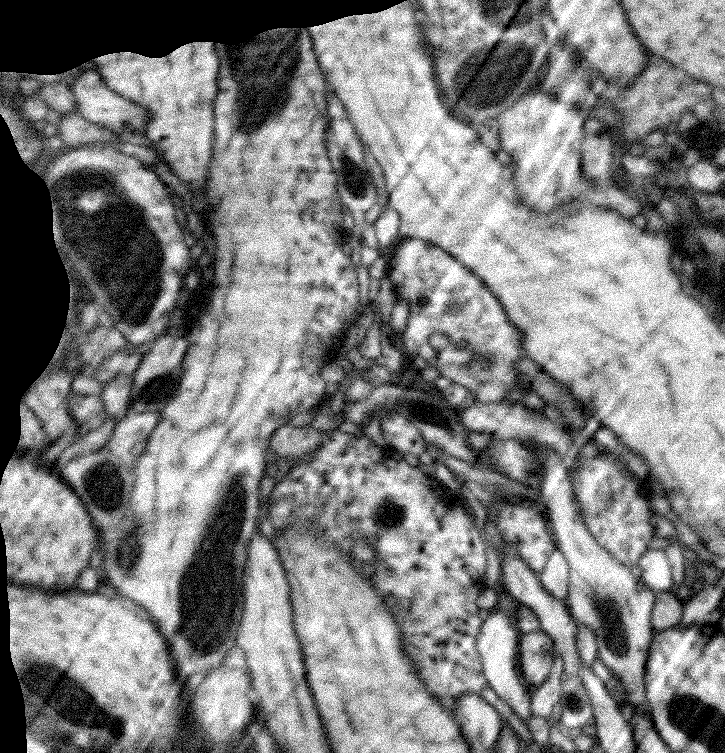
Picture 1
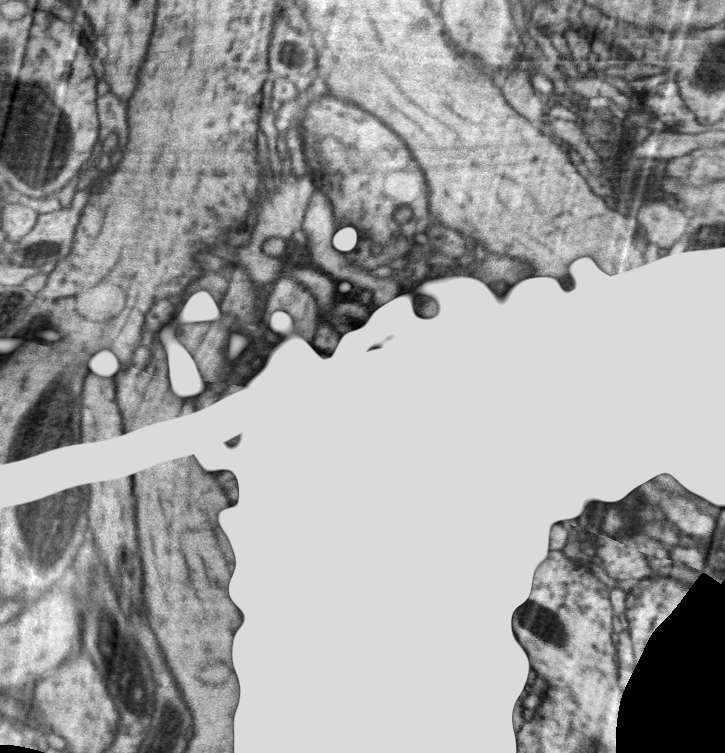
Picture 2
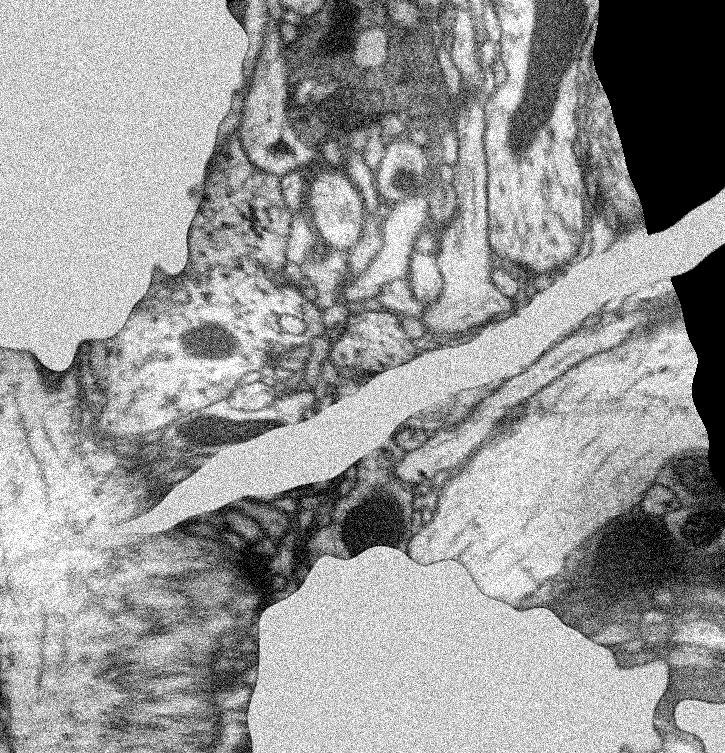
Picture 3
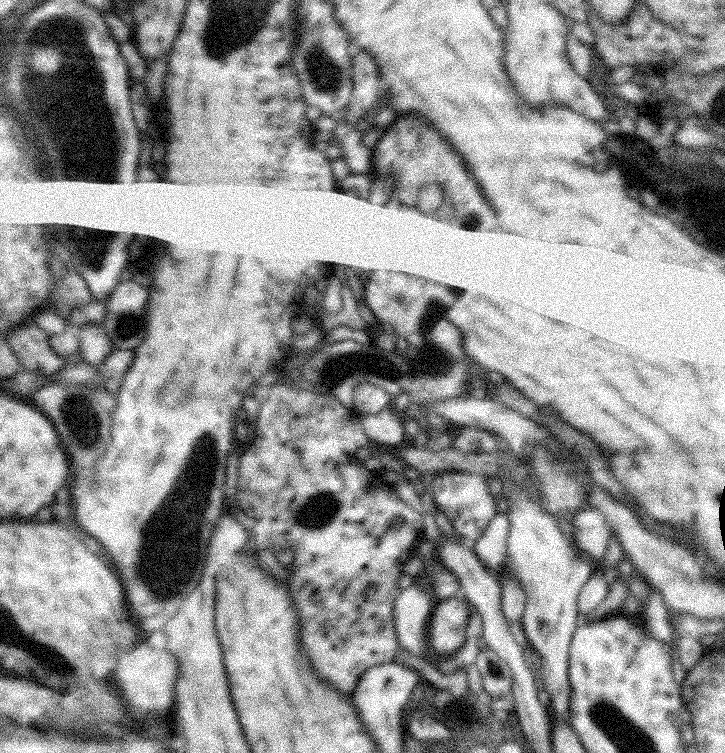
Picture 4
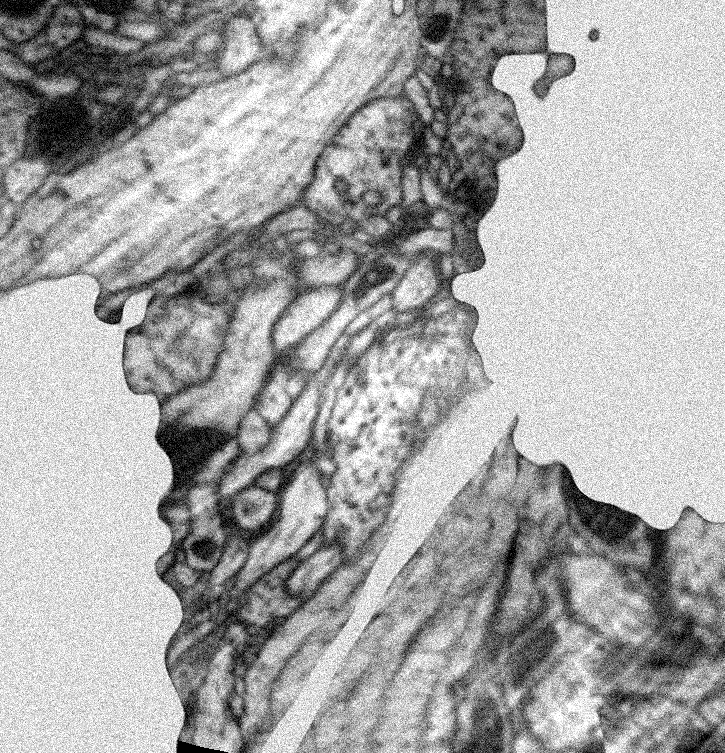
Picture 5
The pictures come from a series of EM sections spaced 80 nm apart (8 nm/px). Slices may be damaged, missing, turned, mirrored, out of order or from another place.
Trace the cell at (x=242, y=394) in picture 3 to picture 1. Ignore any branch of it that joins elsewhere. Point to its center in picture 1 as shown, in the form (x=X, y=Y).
(x=403, y=436)

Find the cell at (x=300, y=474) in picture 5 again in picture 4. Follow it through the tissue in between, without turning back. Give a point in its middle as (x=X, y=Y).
(x=411, y=611)

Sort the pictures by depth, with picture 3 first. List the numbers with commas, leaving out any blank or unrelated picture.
3, 4, 1, 5, 2

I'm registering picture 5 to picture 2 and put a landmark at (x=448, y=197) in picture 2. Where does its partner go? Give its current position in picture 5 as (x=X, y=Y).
(x=299, y=170)

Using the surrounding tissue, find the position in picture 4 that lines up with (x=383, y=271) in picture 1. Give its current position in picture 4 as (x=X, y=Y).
(x=357, y=159)

